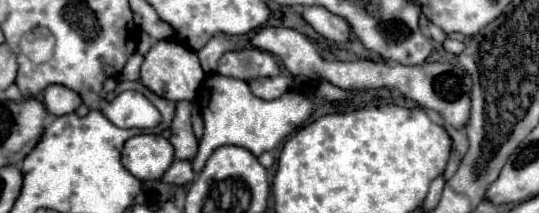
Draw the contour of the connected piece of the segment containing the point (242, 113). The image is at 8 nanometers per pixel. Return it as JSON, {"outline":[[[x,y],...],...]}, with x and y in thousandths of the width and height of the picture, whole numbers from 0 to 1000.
{"outline":[[[388,347],[377,376],[377,404],[365,451],[365,498],[377,526],[380,573],[380,667],[369,676],[369,714],[358,742],[358,798],[369,817],[384,761],[384,742],[395,723],[399,695],[417,676],[436,676],[466,704],[473,732],[506,704],[532,648],[540,620],[547,620],[581,526],[577,460],[566,451],[558,423],[540,413],[521,460],[510,469],[484,469],[466,441],[458,385],[436,376],[436,366],[414,366],[406,347]]]}

